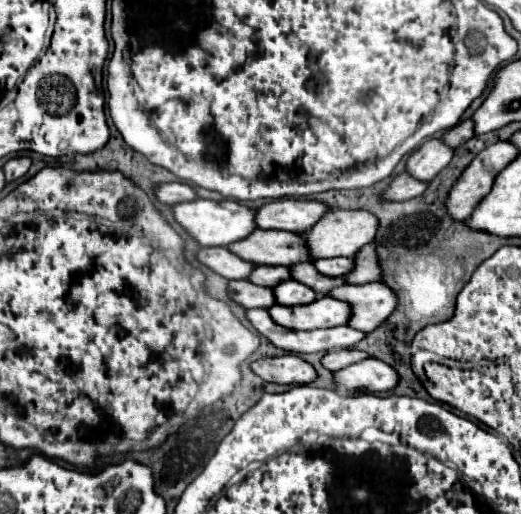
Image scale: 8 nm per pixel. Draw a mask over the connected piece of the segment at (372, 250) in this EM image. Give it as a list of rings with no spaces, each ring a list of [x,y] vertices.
[[[366,244],[364,250],[356,252],[354,268],[344,278],[350,284],[368,284],[380,280],[380,266],[376,266],[376,246]]]

